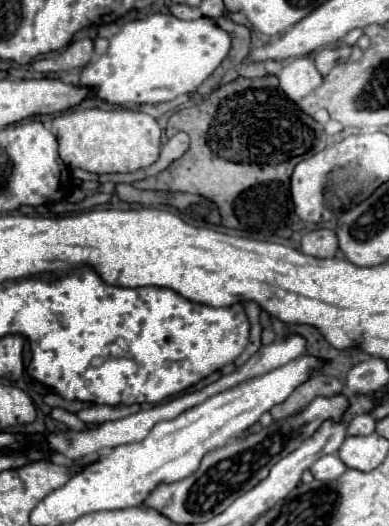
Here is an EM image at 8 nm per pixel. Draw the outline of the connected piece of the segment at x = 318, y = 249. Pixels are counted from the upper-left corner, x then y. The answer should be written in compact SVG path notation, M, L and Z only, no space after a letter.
M316 229L302 235L302 253L306 255L328 259L336 255L336 249L338 249L338 239L336 233L330 229Z

